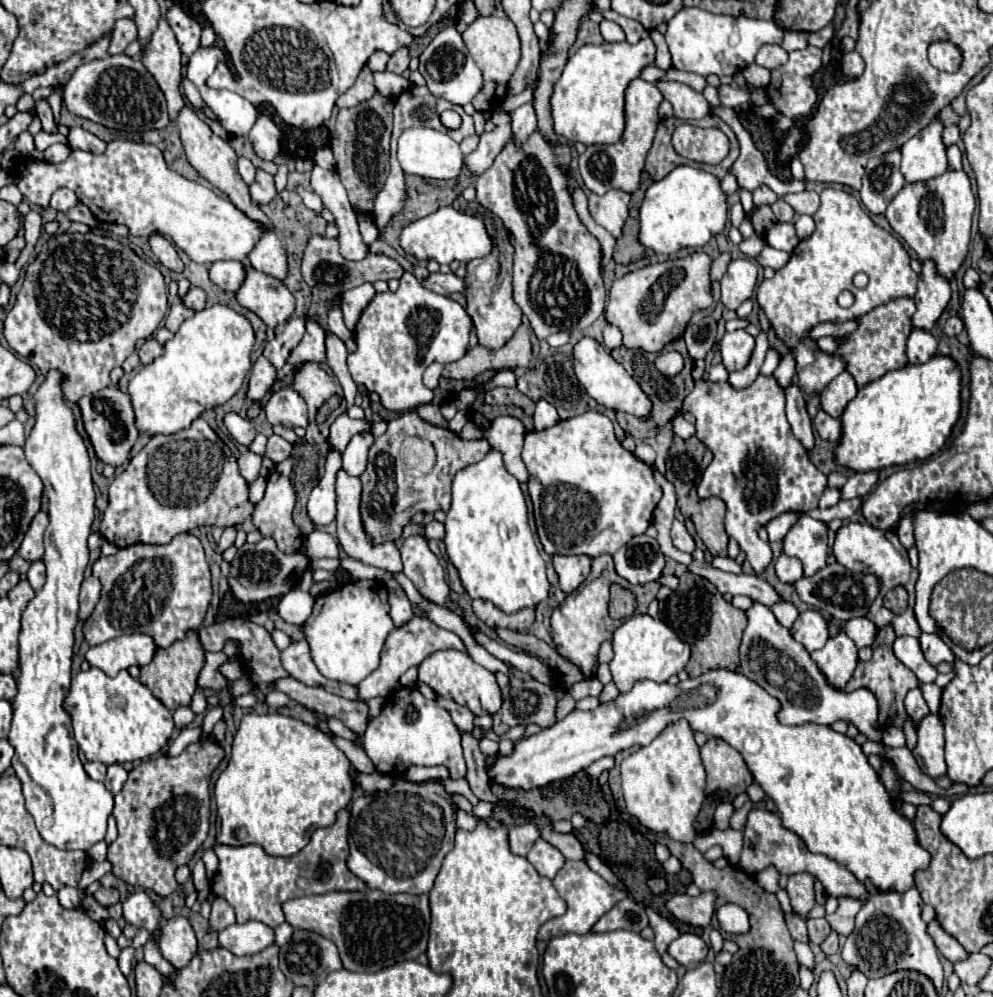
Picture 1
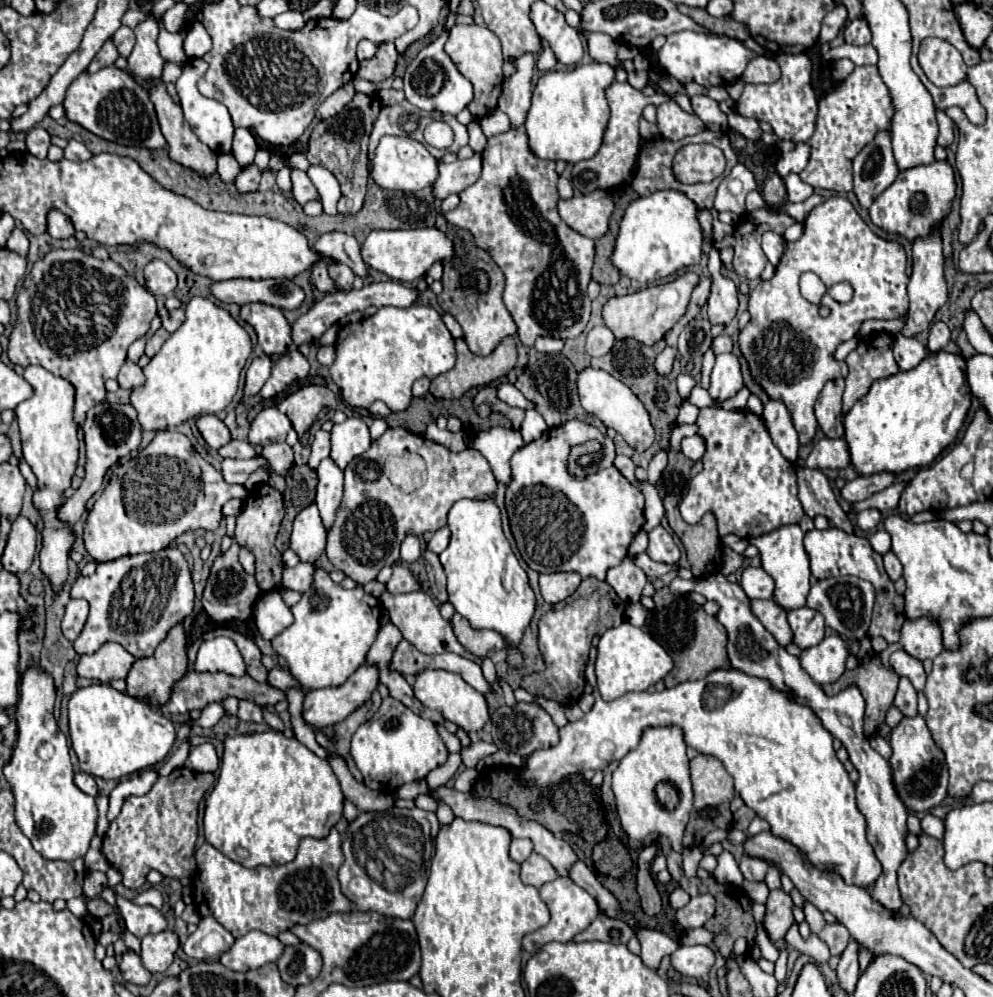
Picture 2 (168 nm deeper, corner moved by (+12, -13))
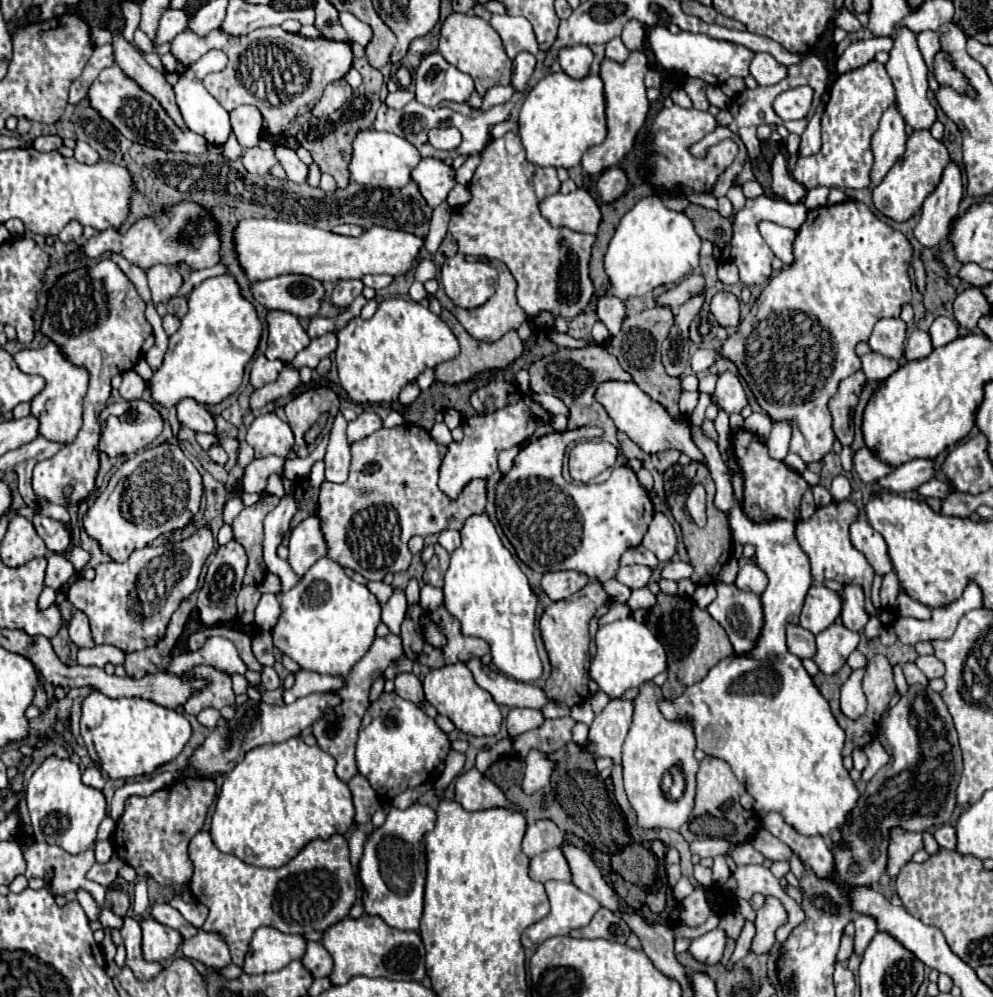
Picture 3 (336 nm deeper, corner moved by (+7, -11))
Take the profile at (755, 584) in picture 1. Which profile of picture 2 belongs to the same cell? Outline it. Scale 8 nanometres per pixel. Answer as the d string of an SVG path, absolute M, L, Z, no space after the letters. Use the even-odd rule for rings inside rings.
M752 600L752 612L760 618L760 622L764 622L768 632L776 638L776 642L780 646L792 644L794 636L788 626L784 608L776 606L772 600Z

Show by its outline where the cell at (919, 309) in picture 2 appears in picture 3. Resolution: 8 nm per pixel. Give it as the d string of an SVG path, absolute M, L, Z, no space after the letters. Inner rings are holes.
M951 162L935 192L925 200L921 210L921 220L915 228L915 238L925 248L935 248L941 240L949 236L949 228L957 218L957 208L963 198L961 170Z

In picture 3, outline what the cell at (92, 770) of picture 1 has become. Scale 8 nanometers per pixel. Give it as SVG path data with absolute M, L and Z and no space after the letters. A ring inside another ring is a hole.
M95 766L85 768L85 772L83 772L83 782L85 782L87 786L91 786L91 788L97 788L97 790L101 790L101 788L105 786L105 778L103 778L101 770L95 768Z

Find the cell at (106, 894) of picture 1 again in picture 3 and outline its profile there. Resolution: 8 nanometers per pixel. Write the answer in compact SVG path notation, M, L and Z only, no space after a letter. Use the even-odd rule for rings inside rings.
M107 890L103 908L109 908L115 916L125 916L129 906L129 896L123 890Z

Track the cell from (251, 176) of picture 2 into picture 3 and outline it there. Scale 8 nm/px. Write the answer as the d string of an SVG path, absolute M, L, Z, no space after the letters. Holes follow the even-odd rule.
M253 146L253 148L247 148L243 152L243 158L241 158L245 170L249 174L255 174L255 176L265 176L269 174L271 166L277 164L277 156L275 156L275 150L261 150L259 146Z

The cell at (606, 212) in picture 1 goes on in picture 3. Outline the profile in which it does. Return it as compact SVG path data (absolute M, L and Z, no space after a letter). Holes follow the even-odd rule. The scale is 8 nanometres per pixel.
M585 188L549 196L545 202L541 202L541 214L553 226L569 226L571 230L585 234L597 234L601 222L599 204Z

